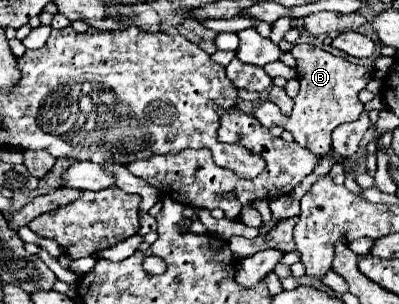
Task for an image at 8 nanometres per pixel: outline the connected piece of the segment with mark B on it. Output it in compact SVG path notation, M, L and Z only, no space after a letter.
M296 43L290 53L296 59L296 71L300 73L300 93L294 99L292 115L282 117L280 109L272 101L266 99L266 101L262 101L262 105L258 105L254 109L254 117L264 127L284 123L286 125L284 129L288 129L294 135L294 141L298 145L302 145L320 157L322 153L328 153L328 149L332 147L332 137L330 137L332 131L346 121L356 121L360 117L360 113L364 111L364 103L358 99L358 93L374 77L374 67L354 65L342 57L336 57L336 55L332 55L320 47L308 45L308 43Z

